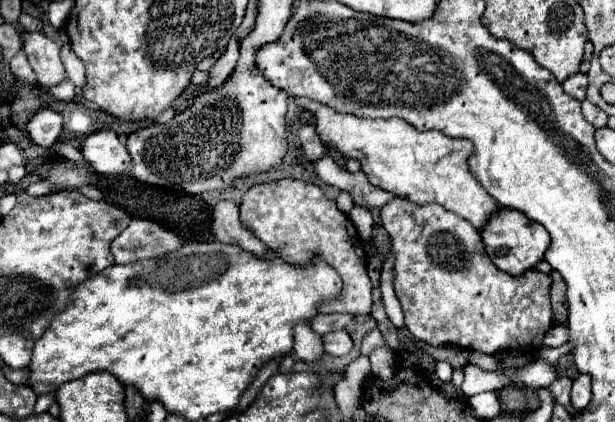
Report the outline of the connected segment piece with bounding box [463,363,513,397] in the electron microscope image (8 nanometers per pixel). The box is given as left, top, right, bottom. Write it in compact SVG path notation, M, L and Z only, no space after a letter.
M467 363L463 367L463 373L465 373L465 395L467 397L473 397L481 391L497 391L501 387L507 387L507 385L513 385L508 377L499 373L489 373L489 371L483 371L471 363Z

